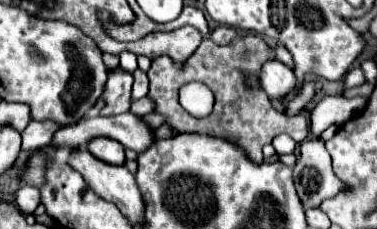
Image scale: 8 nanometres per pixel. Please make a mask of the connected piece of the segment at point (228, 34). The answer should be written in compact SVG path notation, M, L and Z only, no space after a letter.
M225 25L217 27L217 29L211 33L211 41L217 43L217 45L227 45L227 43L231 43L235 37L237 37L237 31L235 31L233 27L225 27Z

